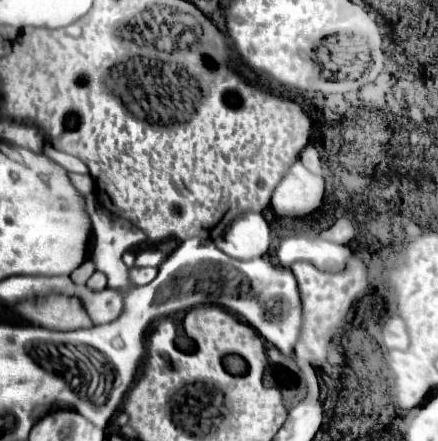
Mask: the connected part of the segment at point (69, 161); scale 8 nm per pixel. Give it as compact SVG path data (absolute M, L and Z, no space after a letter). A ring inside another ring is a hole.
M45 143L43 148L43 153L48 158L58 163L69 172L78 173L78 174L89 173L87 166L83 162L81 162L75 157L66 155L56 150L51 144Z

